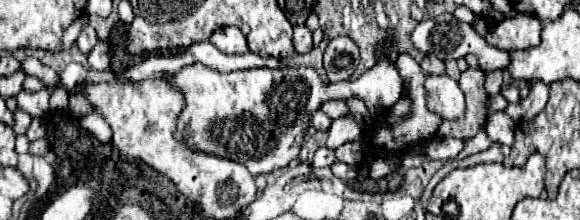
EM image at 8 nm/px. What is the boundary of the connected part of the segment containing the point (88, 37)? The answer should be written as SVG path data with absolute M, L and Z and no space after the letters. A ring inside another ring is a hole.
M86 25L82 31L80 31L80 37L76 39L76 45L80 47L80 51L82 53L90 53L90 49L96 45L96 41L98 41L98 37L96 37L96 33L94 33L94 27L92 25Z

